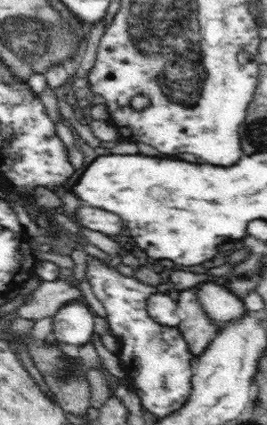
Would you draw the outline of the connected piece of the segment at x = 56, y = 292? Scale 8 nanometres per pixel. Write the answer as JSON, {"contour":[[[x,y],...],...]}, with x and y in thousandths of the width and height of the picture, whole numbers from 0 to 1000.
{"contour":[[[251,659],[157,661],[127,682],[120,704],[64,725],[64,746],[139,758],[161,748],[206,748],[213,729],[258,708],[288,708],[311,687]]]}

